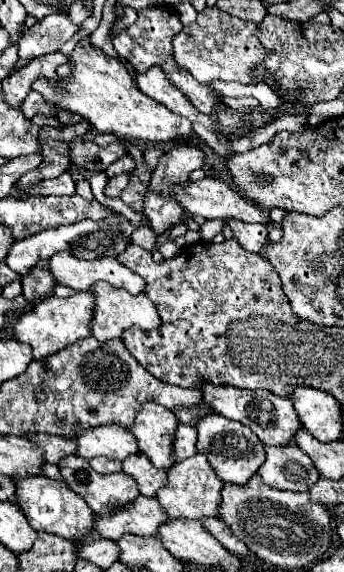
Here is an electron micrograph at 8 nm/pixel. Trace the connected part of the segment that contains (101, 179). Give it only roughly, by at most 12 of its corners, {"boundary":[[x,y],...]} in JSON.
{"boundary":[[101,171],[89,179],[97,201],[111,201],[103,191],[109,177]]}

